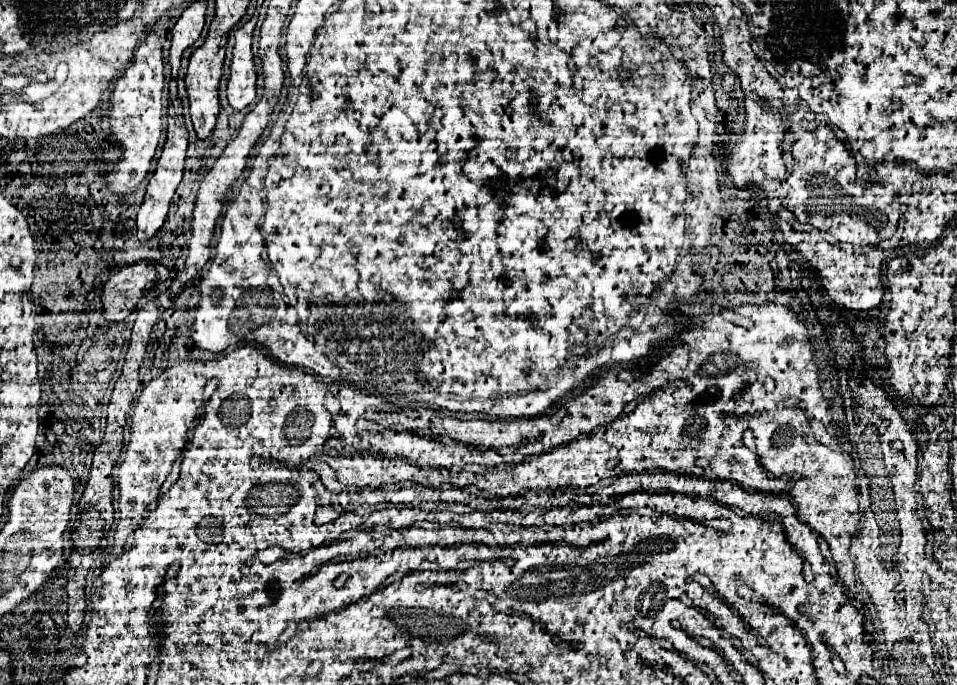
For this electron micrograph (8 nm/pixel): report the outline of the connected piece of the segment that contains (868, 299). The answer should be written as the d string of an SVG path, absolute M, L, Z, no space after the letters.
M827 242L827 294L831 300L847 310L871 310L879 306L883 298L881 288L881 266L885 254L881 248L873 248L869 252L845 252L839 244Z

